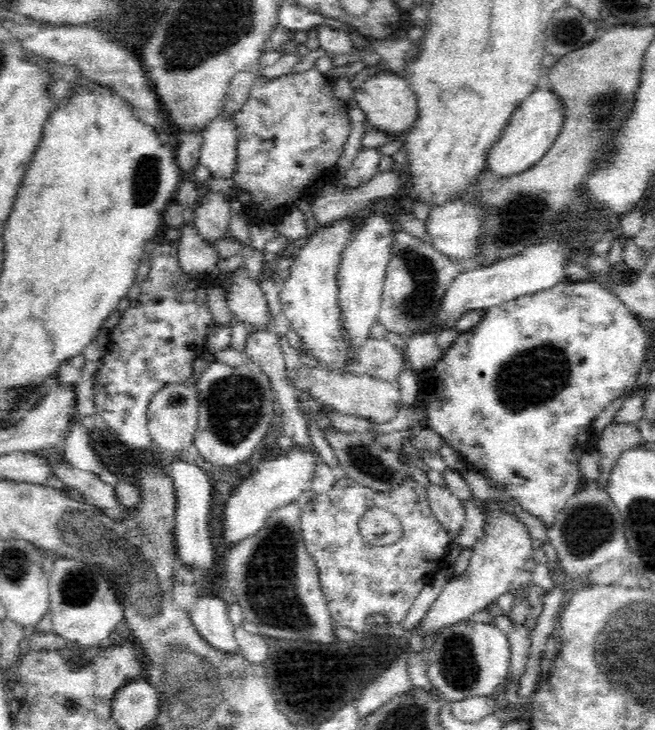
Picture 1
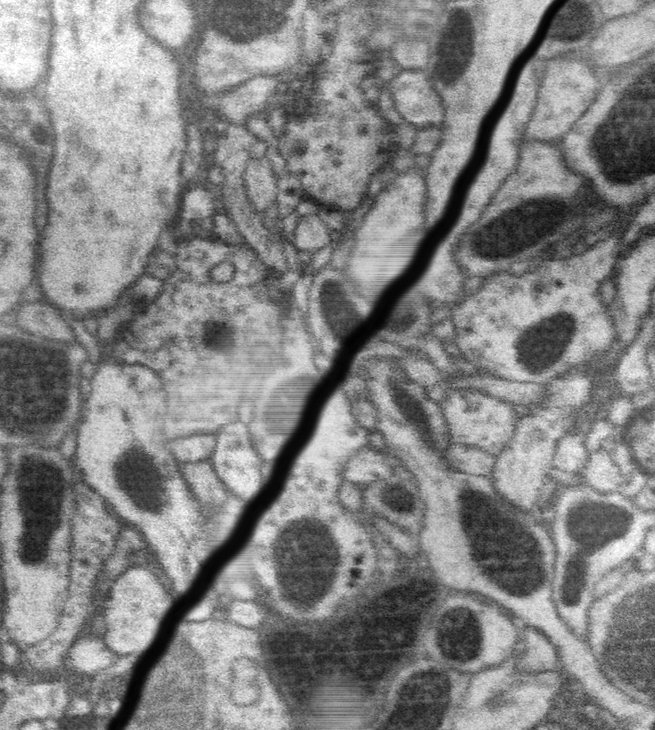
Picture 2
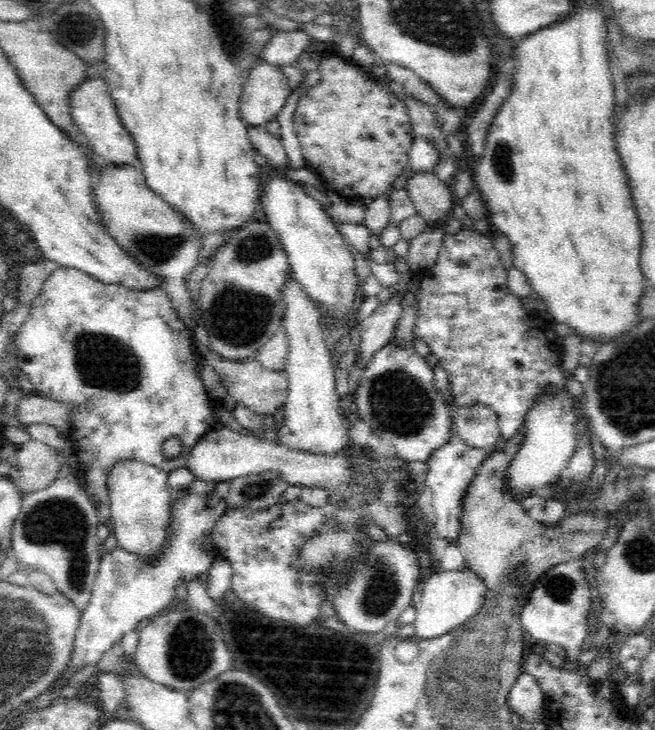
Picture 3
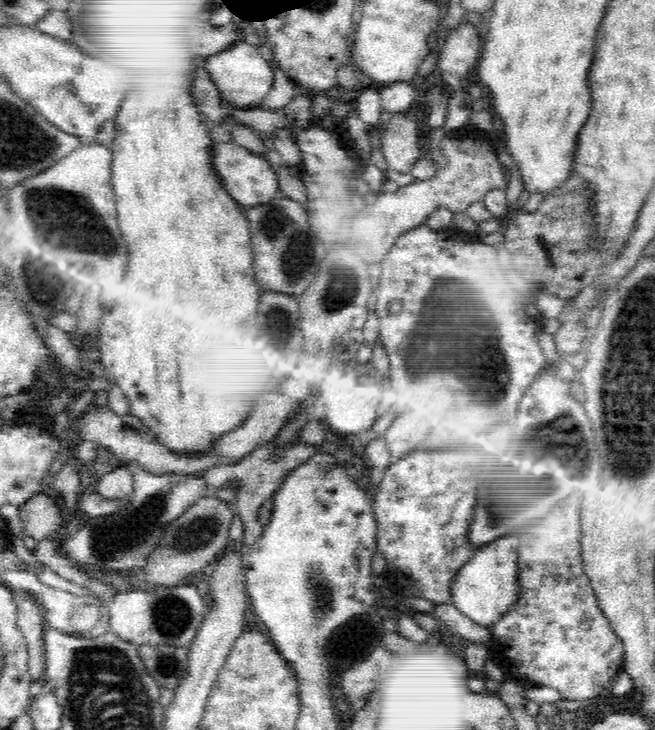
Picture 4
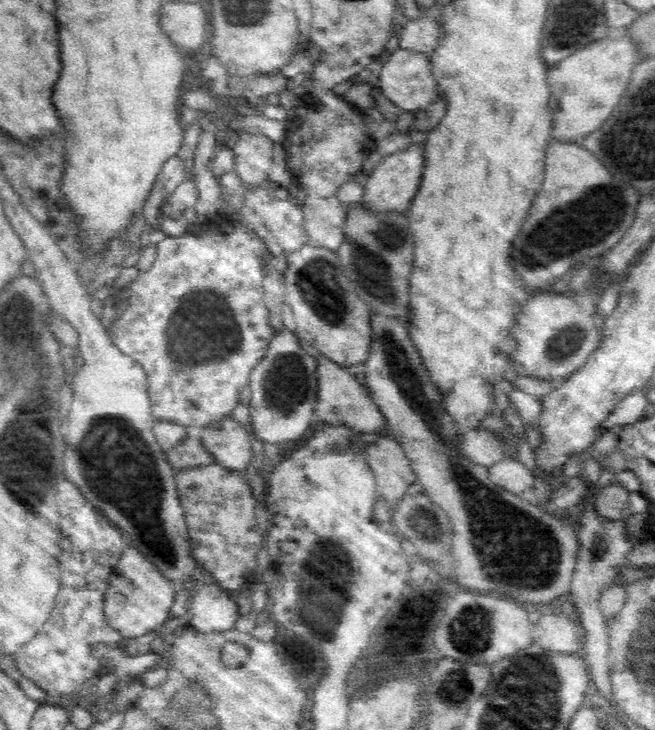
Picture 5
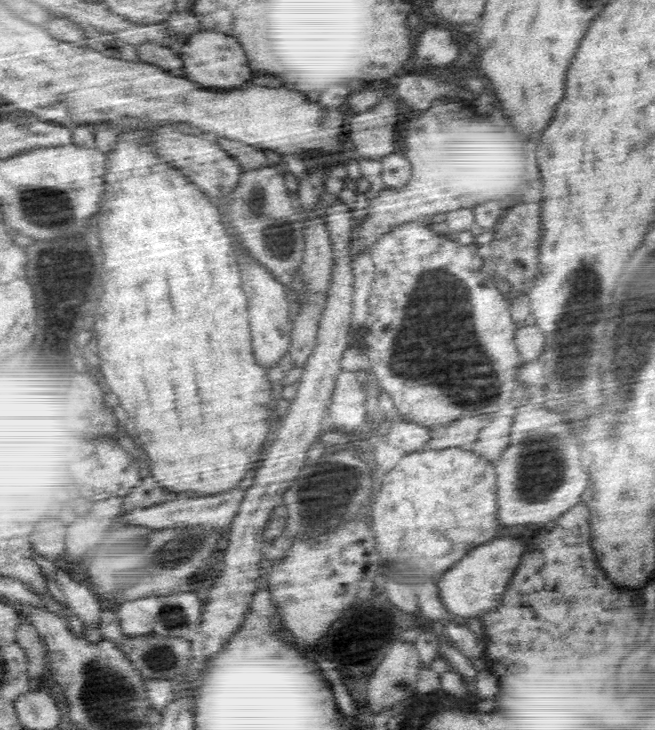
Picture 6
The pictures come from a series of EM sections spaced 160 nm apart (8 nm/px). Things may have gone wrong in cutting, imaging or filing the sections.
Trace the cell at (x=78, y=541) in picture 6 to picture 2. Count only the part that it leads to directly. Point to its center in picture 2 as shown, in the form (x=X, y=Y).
(x=466, y=460)

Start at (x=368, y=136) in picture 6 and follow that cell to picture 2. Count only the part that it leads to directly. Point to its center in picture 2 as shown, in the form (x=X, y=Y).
(x=260, y=180)

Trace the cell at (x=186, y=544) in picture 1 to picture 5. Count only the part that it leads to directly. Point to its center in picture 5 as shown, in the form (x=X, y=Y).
(x=230, y=445)

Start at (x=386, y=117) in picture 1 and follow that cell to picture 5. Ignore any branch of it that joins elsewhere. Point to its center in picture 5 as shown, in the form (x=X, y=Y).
(x=406, y=78)

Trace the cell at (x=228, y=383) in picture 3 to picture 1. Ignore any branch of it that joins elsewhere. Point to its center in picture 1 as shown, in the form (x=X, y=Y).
(x=354, y=394)

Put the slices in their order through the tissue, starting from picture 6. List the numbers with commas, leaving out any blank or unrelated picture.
6, 4, 5, 2, 3, 1

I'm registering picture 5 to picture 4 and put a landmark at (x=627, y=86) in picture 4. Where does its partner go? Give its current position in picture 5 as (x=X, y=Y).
(x=36, y=81)

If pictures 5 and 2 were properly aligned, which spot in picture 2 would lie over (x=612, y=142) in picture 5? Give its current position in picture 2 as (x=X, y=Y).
(x=602, y=136)

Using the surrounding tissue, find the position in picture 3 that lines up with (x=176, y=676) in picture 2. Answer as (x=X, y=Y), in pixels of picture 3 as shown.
(x=457, y=688)

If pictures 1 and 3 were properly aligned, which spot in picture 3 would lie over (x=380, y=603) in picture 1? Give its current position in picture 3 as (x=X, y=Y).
(x=274, y=603)

